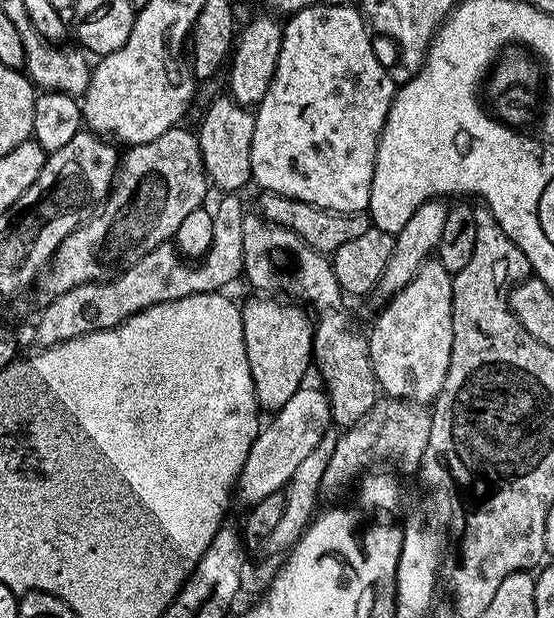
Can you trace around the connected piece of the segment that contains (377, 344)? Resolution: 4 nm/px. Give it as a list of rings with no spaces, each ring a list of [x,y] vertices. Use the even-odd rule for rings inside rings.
[[[436,259],[425,261],[412,283],[385,302],[368,332],[374,378],[381,392],[415,403],[430,403],[448,375],[452,355],[452,275]]]

